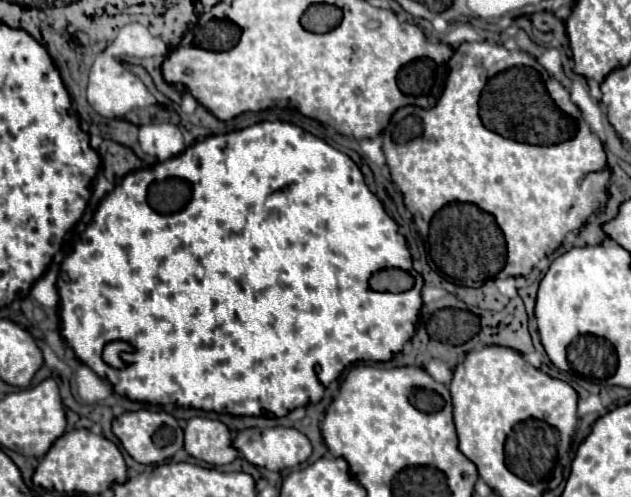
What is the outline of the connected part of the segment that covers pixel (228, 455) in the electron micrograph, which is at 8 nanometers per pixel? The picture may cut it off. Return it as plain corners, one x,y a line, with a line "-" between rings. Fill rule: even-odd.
191,418
185,428
185,450
207,464
223,466
237,458
237,450
231,446
229,428
211,418

